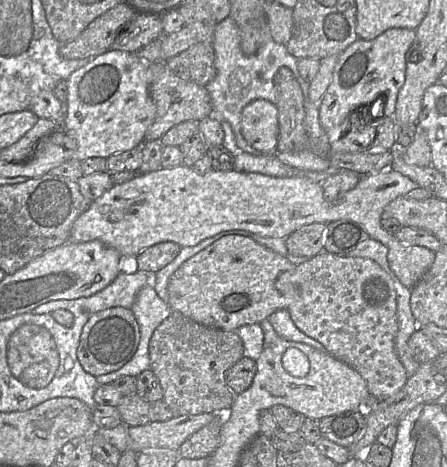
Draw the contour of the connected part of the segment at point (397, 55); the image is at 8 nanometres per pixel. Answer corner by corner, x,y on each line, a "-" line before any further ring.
390,28
372,40
358,38
339,55
332,81
321,99
319,107
319,120
329,139
331,151
332,142
335,141
337,137
342,136
339,124
346,120
348,115
353,111
362,110
361,113
368,112
365,116
369,116
370,107
366,106
368,103
383,98
384,116
394,118
398,93
406,77
406,54
415,36
416,29

